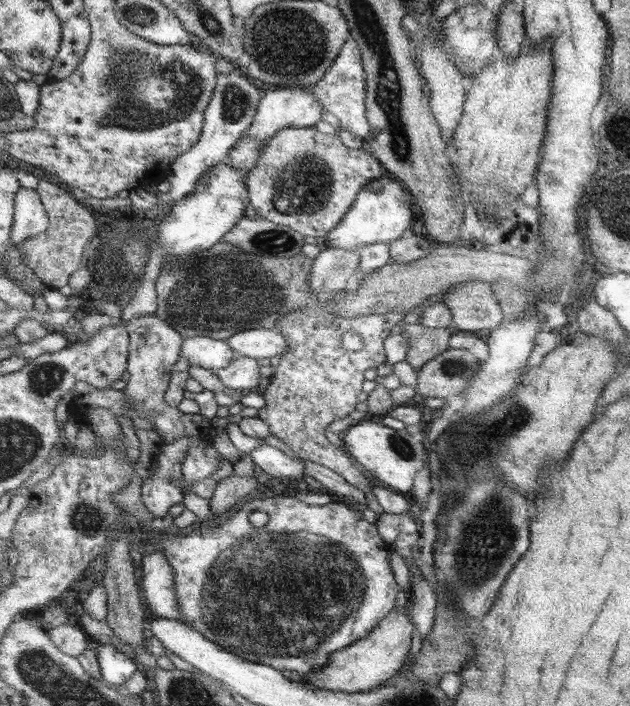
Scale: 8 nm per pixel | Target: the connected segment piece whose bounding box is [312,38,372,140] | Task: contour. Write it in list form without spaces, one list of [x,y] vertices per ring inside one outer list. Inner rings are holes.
[[[351,38],[345,44],[333,67],[329,68],[322,80],[312,87],[313,94],[317,94],[317,98],[321,100],[321,107],[340,121],[340,128],[361,137],[363,140],[366,140],[372,134],[366,106],[367,78],[361,50],[357,42]]]

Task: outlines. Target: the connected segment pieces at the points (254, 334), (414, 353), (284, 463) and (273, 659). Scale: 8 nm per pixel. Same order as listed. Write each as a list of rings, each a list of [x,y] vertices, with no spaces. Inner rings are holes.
[[[267,326],[244,330],[240,333],[230,333],[228,342],[237,354],[257,360],[282,356],[287,349],[287,338],[281,332]]]
[[[419,322],[403,324],[399,331],[409,337],[409,354],[406,361],[418,370],[451,348],[451,332],[447,328],[428,327]]]
[[[267,443],[251,451],[249,455],[257,466],[272,477],[278,479],[288,477],[291,480],[299,480],[306,476],[306,462],[304,460],[296,460],[285,452],[268,446]]]
[[[290,494],[275,495],[275,498],[265,498],[265,500],[246,499],[231,513],[227,514],[225,520],[219,521],[216,525],[210,521],[202,526],[196,525],[191,530],[186,530],[179,535],[175,535],[175,530],[172,528],[164,533],[160,535],[156,544],[158,549],[165,552],[165,556],[175,570],[175,589],[177,601],[183,614],[182,621],[185,624],[195,626],[211,642],[225,646],[225,650],[235,652],[237,656],[241,656],[245,660],[273,666],[273,668],[284,671],[292,677],[297,676],[300,680],[308,678],[309,672],[315,672],[315,670],[327,666],[327,662],[331,660],[333,653],[352,646],[357,641],[369,636],[369,633],[373,632],[373,629],[377,629],[377,626],[381,625],[385,617],[391,615],[393,609],[395,609],[399,584],[397,584],[395,574],[391,571],[389,560],[392,550],[390,544],[381,536],[375,523],[365,520],[361,511],[353,512],[343,502],[332,500],[327,505],[311,505],[301,502],[299,498]],[[251,512],[265,513],[269,517],[268,523],[261,528],[255,528],[249,522]],[[291,572],[295,572],[295,588],[291,588]]]

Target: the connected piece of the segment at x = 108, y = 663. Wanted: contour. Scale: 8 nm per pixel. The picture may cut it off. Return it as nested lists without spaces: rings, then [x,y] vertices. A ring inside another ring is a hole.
[[[97,643],[97,656],[105,682],[123,688],[141,667],[129,655],[121,651],[117,643]]]

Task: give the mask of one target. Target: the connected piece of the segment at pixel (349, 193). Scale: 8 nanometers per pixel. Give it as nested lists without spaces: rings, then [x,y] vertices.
[[[285,128],[265,142],[257,166],[248,172],[249,200],[257,216],[323,238],[345,218],[361,190],[385,170],[372,152],[348,148],[337,132]]]

